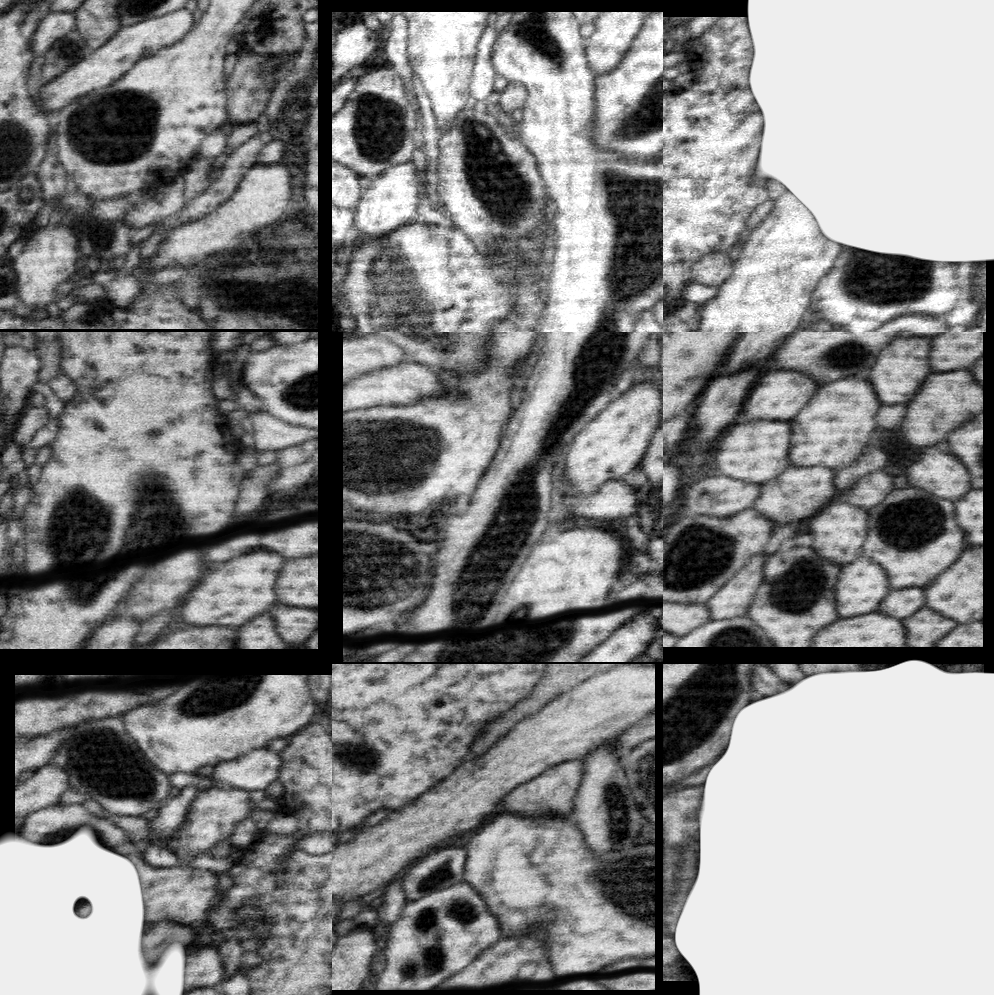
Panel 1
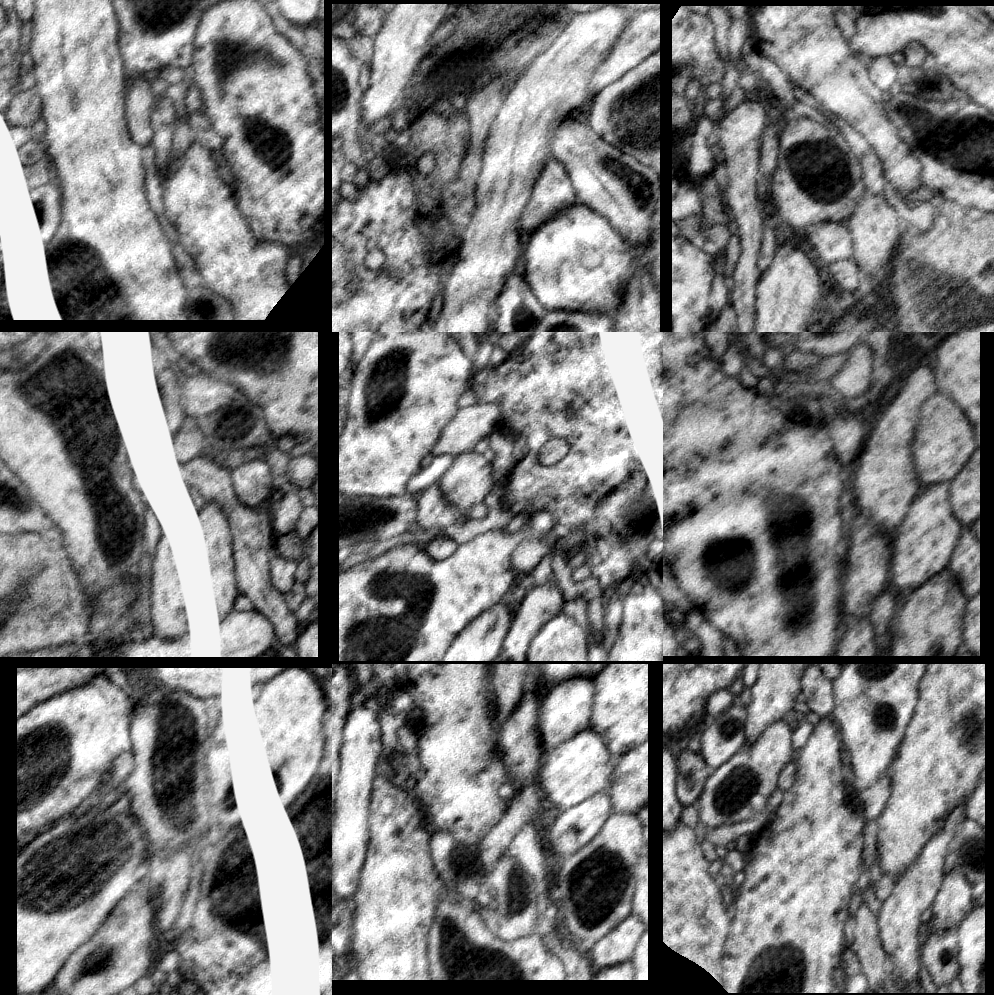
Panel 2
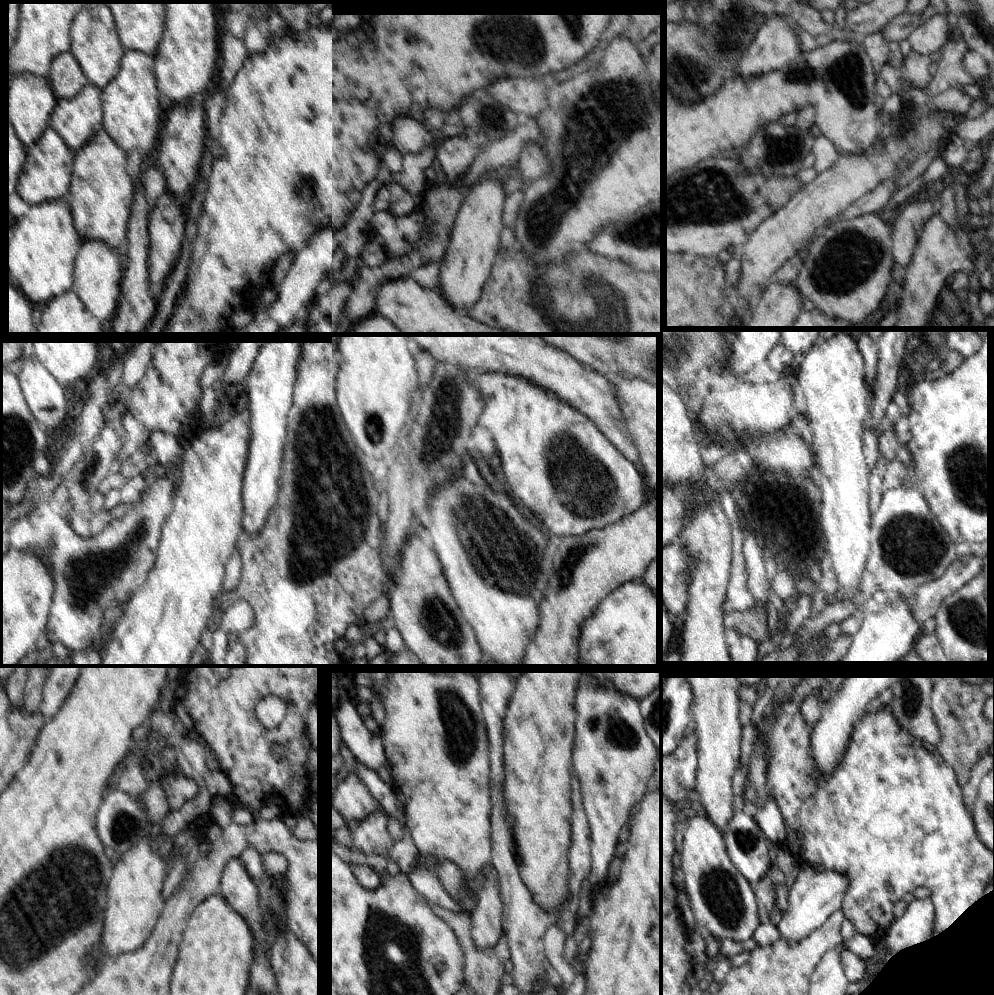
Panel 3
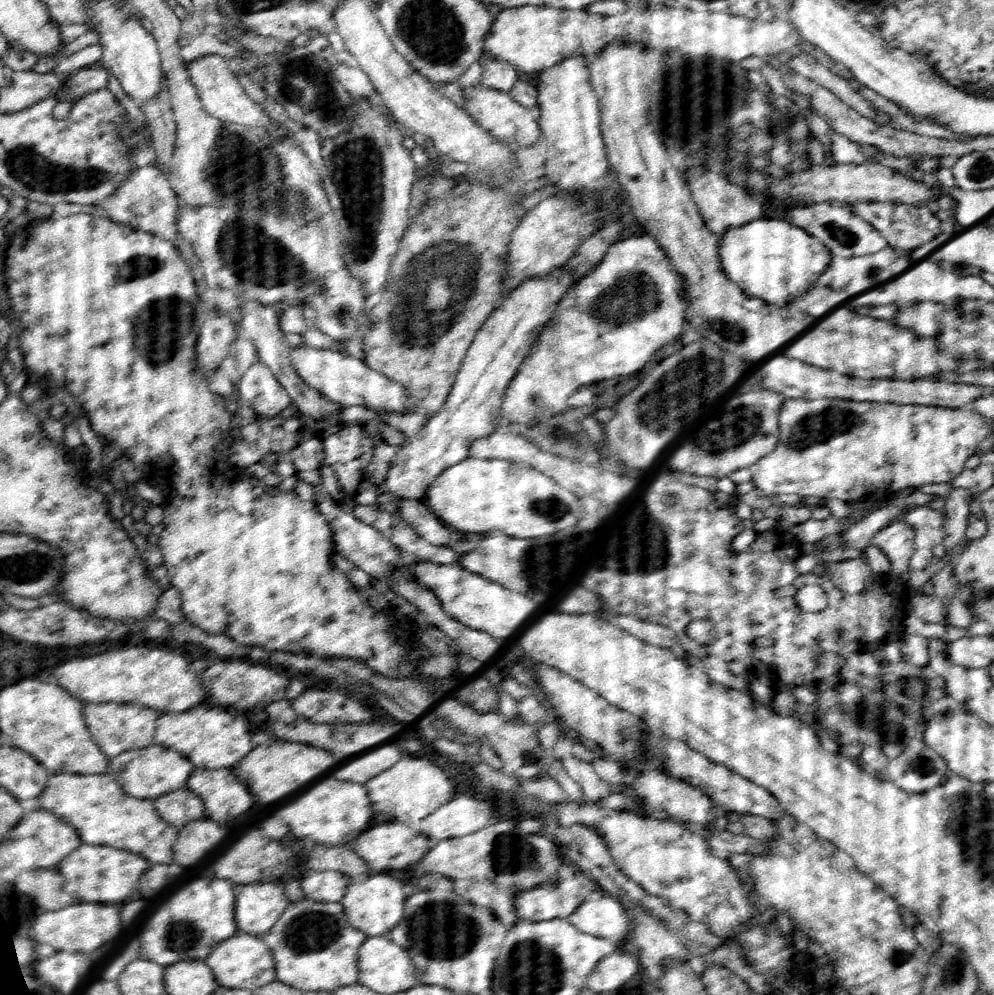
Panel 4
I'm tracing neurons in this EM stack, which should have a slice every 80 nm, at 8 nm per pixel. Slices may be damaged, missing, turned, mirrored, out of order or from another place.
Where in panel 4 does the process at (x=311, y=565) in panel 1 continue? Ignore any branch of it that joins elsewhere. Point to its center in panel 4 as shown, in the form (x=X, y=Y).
(x=152, y=771)

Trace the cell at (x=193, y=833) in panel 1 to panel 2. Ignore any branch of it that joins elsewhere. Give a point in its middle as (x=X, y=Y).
(x=468, y=481)

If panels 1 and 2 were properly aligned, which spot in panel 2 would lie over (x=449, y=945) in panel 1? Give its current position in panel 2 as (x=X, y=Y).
(x=890, y=697)

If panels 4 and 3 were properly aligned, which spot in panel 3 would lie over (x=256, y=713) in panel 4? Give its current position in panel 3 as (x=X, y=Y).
(x=154, y=147)

